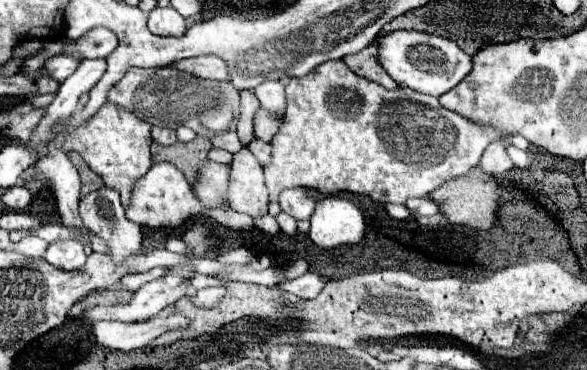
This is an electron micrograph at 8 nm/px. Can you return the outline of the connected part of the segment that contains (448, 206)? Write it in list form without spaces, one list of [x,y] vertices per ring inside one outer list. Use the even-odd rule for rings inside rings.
[[[474,167],[466,175],[446,181],[430,197],[434,201],[438,201],[438,205],[442,205],[442,213],[452,223],[468,225],[468,227],[474,227],[474,229],[490,229],[494,225],[494,221],[496,221],[496,209],[498,209],[498,201],[500,201],[500,191],[498,191],[498,181],[494,177],[482,173],[482,169]]]

